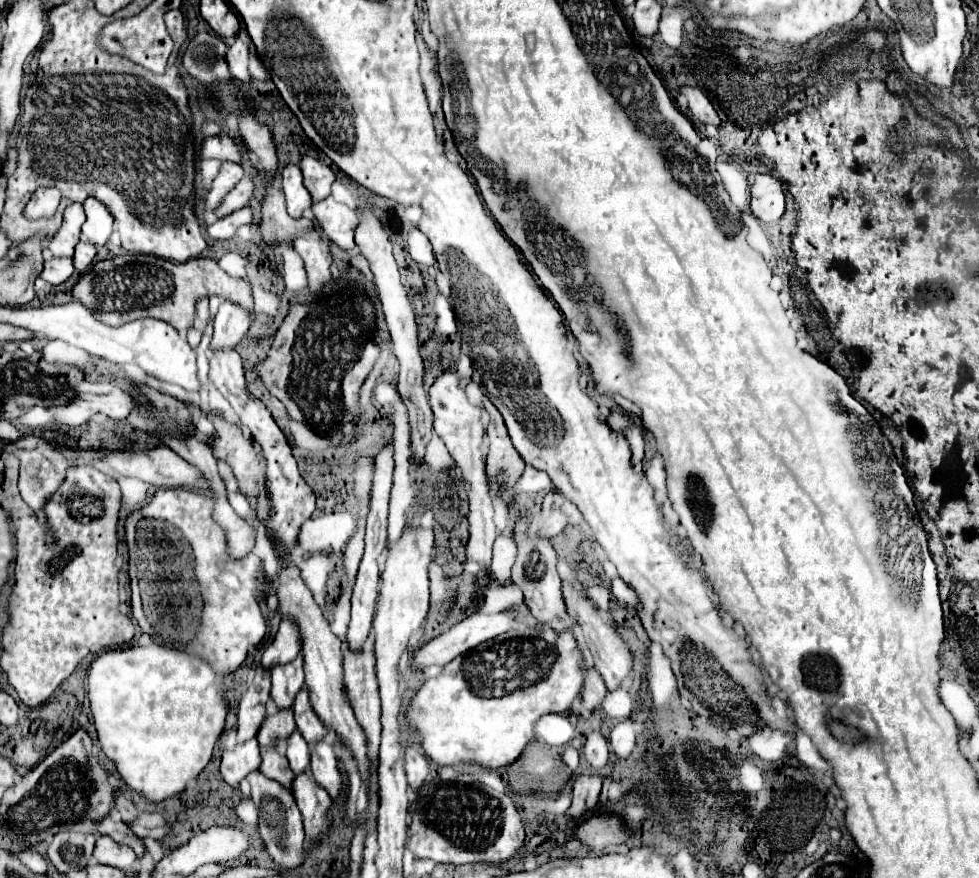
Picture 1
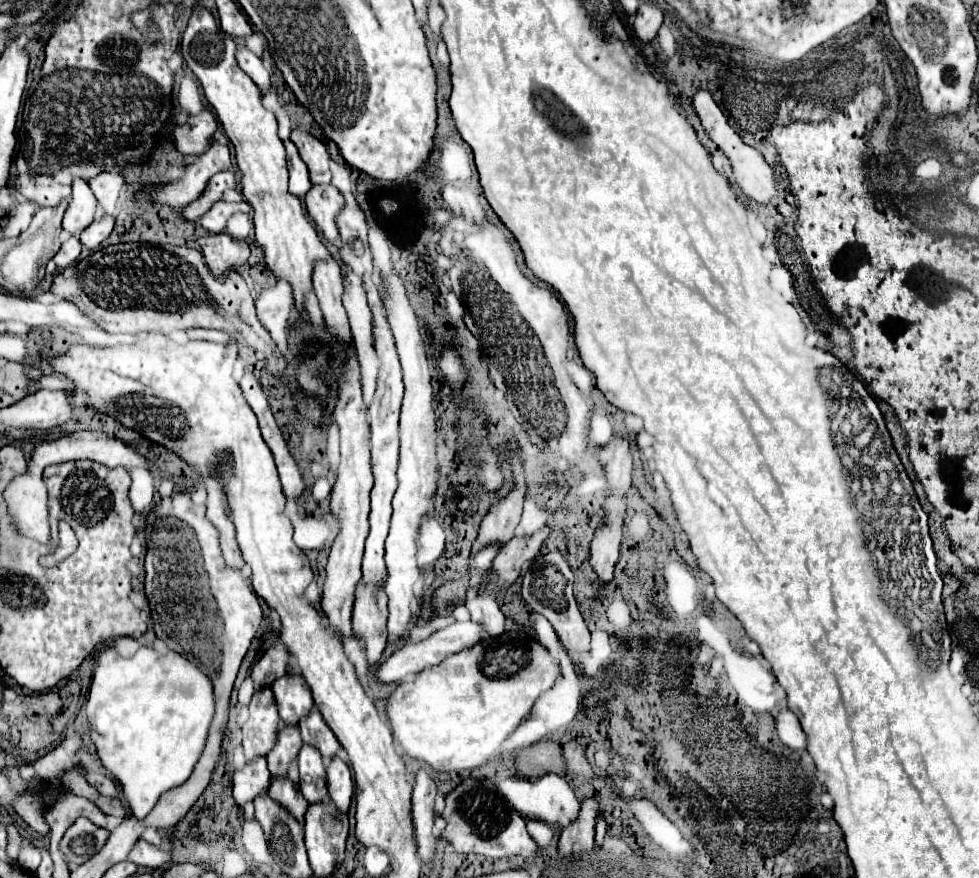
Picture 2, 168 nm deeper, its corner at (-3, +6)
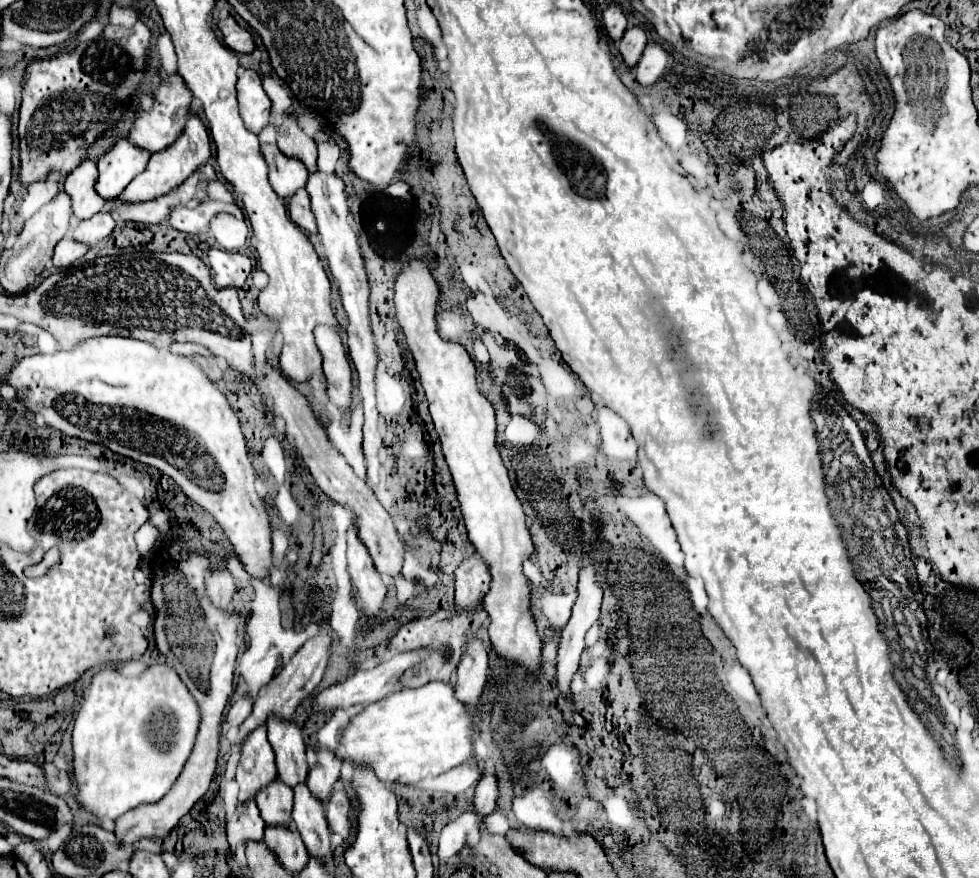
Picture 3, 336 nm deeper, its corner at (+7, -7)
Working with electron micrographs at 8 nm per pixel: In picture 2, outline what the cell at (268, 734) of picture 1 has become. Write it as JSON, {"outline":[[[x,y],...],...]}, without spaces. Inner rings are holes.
{"outline":[[[282,725],[280,733],[278,733],[278,743],[272,749],[272,753],[268,753],[268,771],[274,779],[282,779],[288,775],[290,763],[298,759],[298,753],[302,749],[302,737],[298,727],[290,727],[290,725]]]}

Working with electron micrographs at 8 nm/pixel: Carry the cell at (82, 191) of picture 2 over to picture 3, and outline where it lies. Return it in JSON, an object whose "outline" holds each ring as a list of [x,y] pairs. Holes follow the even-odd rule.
{"outline":[[[84,160],[64,182],[64,192],[72,202],[74,220],[88,220],[102,210],[104,200],[94,194],[96,182],[96,162]]]}

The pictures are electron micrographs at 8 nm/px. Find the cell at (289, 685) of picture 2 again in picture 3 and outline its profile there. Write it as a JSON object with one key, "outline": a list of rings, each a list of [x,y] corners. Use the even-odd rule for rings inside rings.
{"outline":[[[270,716],[268,718],[268,742],[276,754],[278,778],[288,786],[296,786],[306,780],[308,764],[304,754],[304,740],[300,728],[294,720],[284,720]]]}

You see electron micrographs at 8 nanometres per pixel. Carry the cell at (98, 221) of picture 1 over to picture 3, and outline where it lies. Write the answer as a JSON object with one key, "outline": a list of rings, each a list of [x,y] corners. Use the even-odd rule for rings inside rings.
{"outline":[[[118,140],[116,146],[98,162],[96,194],[104,200],[116,198],[138,176],[148,162],[150,154],[136,148],[128,140]]]}

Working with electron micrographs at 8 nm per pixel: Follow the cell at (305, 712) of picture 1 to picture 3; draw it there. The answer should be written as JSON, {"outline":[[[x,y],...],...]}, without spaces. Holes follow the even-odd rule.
{"outline":[[[316,746],[314,748],[316,756],[318,756],[318,764],[308,772],[308,778],[306,778],[306,784],[308,788],[324,798],[324,802],[328,800],[328,794],[332,794],[332,788],[334,788],[334,782],[340,778],[340,766],[342,766],[342,760],[334,754],[334,750],[330,748],[322,748],[322,746]]]}

